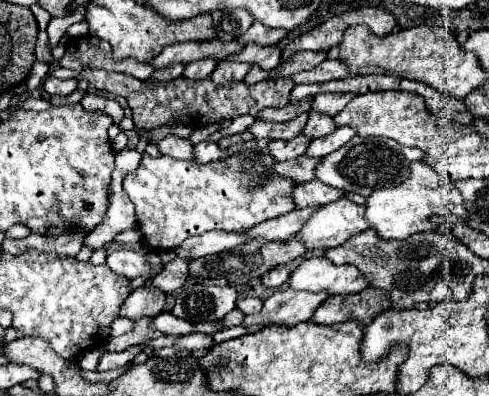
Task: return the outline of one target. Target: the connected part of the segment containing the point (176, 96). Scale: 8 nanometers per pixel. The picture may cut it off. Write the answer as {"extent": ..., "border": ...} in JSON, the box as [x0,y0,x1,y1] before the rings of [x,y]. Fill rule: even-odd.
{"extent":[80,70,294,128],"border":[[[82,70],[80,78],[86,78],[90,86],[126,98],[128,106],[134,110],[134,124],[138,128],[158,128],[158,126],[172,126],[172,124],[186,124],[190,128],[202,128],[208,124],[216,124],[226,118],[238,118],[250,114],[254,118],[260,116],[264,108],[282,108],[288,104],[290,90],[294,82],[290,78],[270,78],[258,84],[244,84],[232,82],[232,86],[216,86],[210,78],[206,80],[188,80],[184,76],[172,82],[152,82],[152,80],[138,80],[128,74],[116,74],[106,70]]]}

